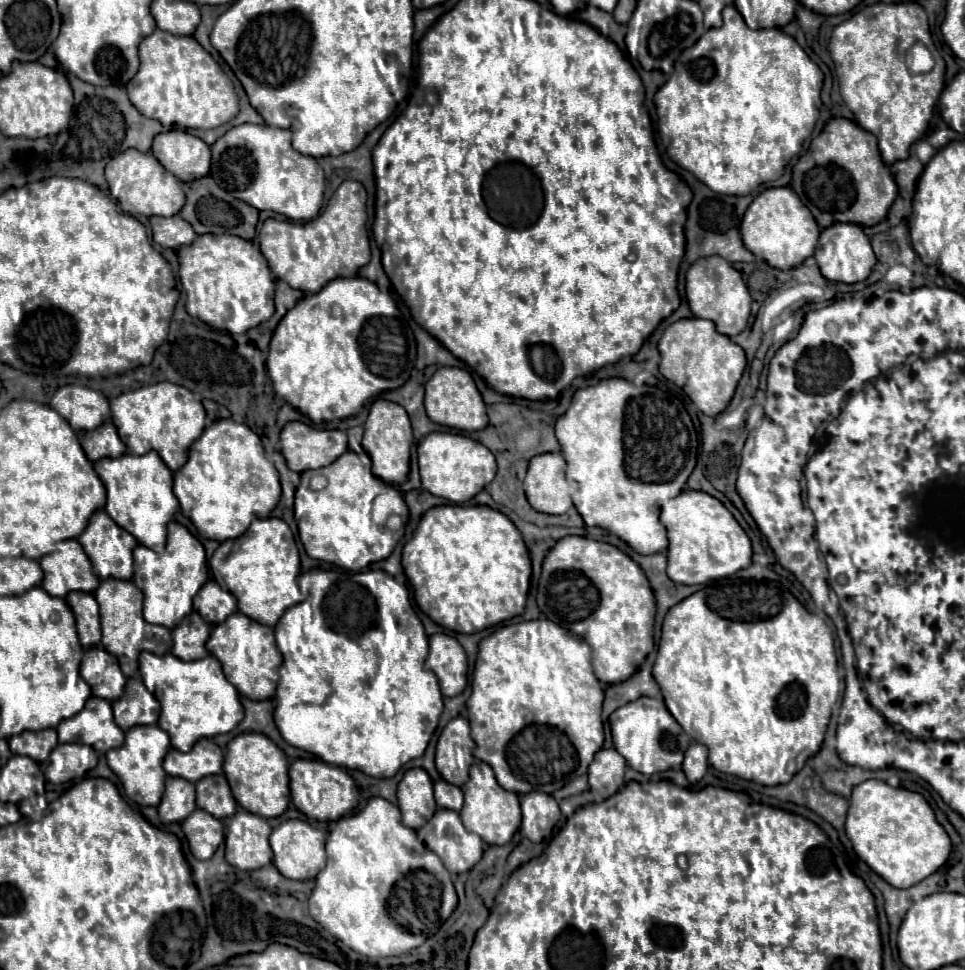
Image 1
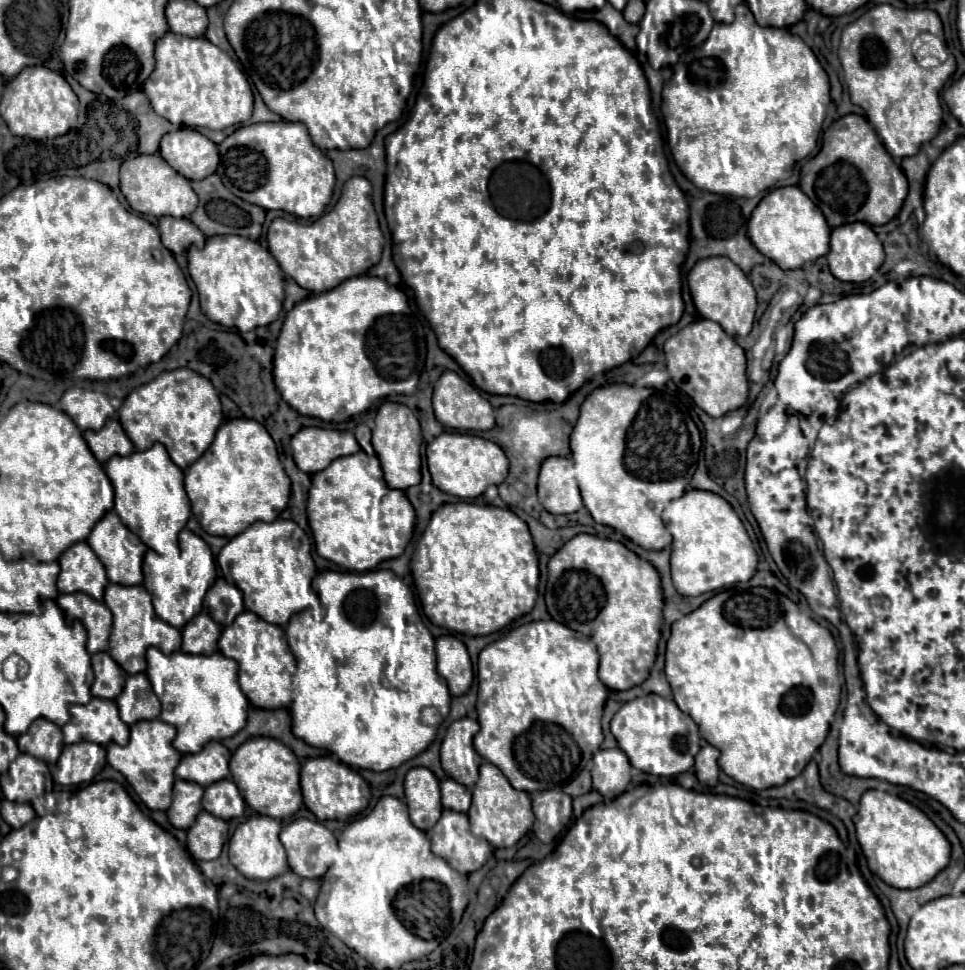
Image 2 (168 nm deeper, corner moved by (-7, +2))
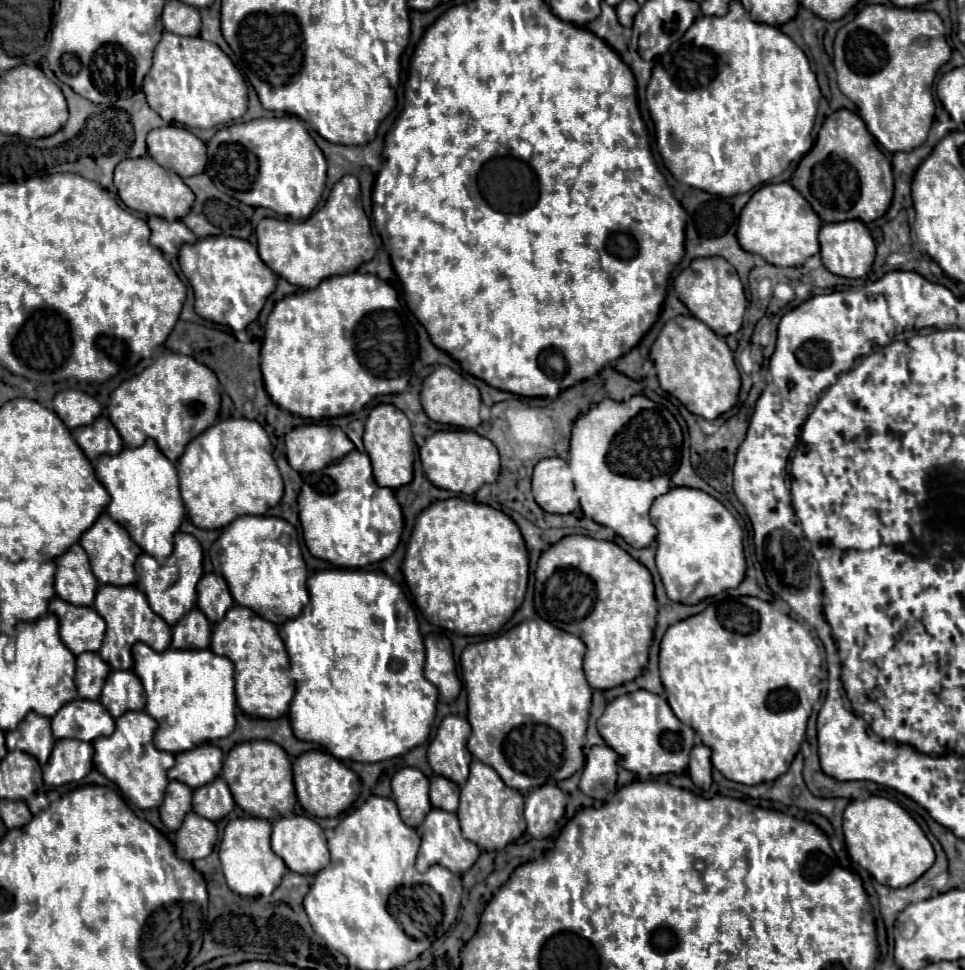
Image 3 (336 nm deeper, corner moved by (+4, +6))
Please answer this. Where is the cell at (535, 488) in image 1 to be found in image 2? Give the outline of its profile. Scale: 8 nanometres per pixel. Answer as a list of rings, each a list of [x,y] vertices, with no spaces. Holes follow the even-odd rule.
[[[555,456],[543,462],[539,474],[539,502],[551,514],[571,514],[583,508],[571,458]]]

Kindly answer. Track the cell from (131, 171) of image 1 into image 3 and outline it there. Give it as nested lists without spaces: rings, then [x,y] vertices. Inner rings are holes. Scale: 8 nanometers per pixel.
[[[148,154],[142,158],[126,158],[114,170],[114,186],[118,188],[120,200],[136,212],[144,212],[148,216],[160,216],[166,220],[180,220],[188,214],[194,202],[194,192],[184,184],[184,180],[172,170],[162,168]]]

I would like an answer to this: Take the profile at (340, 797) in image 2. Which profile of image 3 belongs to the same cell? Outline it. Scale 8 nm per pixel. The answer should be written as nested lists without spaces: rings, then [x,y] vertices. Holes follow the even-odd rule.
[[[310,750],[300,754],[294,764],[294,786],[298,794],[298,802],[310,816],[328,818],[328,816],[340,816],[344,810],[352,806],[352,802],[358,796],[358,776],[344,766],[338,758],[324,750]]]

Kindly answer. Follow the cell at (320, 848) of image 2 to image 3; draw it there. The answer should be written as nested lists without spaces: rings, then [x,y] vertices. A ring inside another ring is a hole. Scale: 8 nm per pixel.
[[[284,816],[272,822],[272,850],[286,862],[292,872],[316,874],[330,862],[324,830],[308,816]]]

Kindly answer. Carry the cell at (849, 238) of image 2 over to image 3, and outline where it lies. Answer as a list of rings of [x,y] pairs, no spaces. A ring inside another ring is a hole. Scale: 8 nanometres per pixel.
[[[858,220],[824,224],[820,228],[820,256],[822,256],[824,266],[836,276],[844,276],[844,278],[864,276],[874,262],[874,254],[876,254],[874,240],[872,240],[868,228]]]

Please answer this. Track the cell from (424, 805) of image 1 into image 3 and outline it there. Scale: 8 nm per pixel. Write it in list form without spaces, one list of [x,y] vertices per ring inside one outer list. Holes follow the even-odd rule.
[[[402,768],[394,774],[392,796],[402,820],[412,828],[418,828],[432,810],[428,798],[428,778],[418,768]]]

